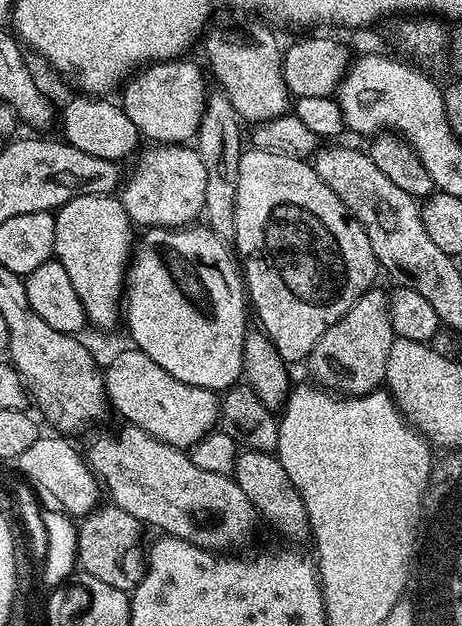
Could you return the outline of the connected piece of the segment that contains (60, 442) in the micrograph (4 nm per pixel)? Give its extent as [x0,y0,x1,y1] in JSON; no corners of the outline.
[18,434,100,517]

